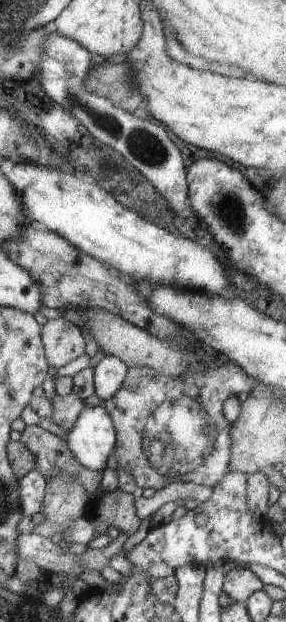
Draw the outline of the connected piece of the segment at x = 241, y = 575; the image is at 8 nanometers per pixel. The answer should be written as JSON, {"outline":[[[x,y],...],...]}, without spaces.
{"outline":[[[238,565],[225,574],[222,591],[233,601],[245,604],[252,593],[263,589],[263,585],[249,567]]]}

